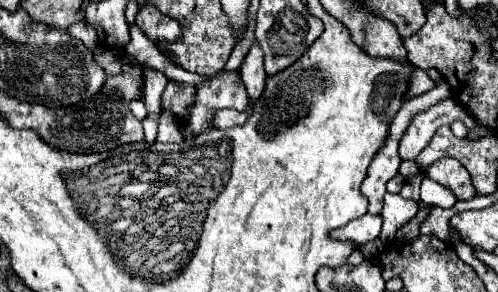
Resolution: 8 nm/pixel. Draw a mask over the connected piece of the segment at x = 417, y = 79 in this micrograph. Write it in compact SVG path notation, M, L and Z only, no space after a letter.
M414 70L412 78L410 78L410 90L406 94L406 98L412 98L412 96L420 96L428 90L432 90L436 84L428 78L428 74L424 70Z

